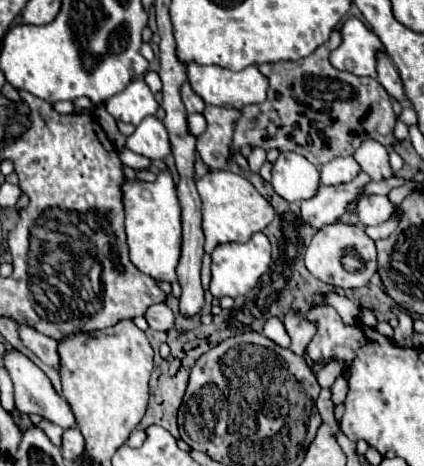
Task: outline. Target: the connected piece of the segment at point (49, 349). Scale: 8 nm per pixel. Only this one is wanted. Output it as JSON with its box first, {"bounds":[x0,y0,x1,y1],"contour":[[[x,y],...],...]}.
{"bounds":[17,323,59,369],"contour":[[[17,323],[19,337],[27,349],[31,349],[43,363],[59,369],[59,353],[57,353],[57,341],[35,331],[33,327],[25,323]]]}

